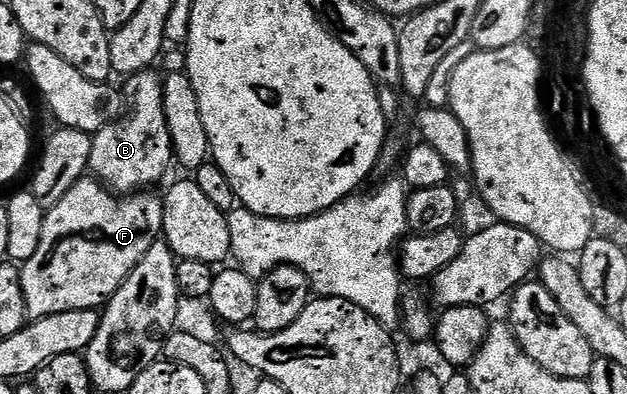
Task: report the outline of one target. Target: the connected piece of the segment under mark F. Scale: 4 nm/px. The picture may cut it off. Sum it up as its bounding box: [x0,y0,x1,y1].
[21,179,163,319]

